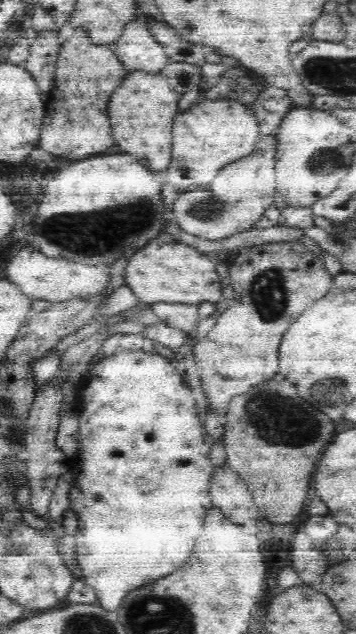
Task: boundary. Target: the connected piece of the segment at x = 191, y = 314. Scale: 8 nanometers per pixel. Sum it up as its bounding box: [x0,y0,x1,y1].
[149,302,198,337]

